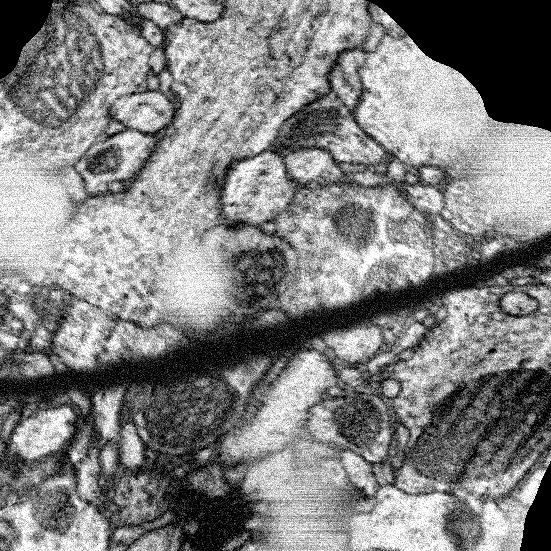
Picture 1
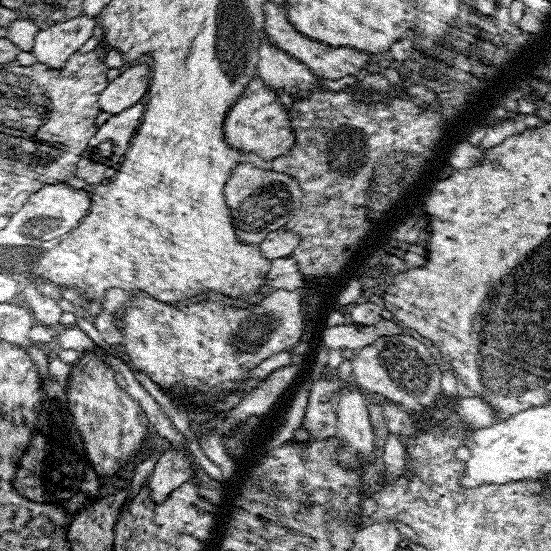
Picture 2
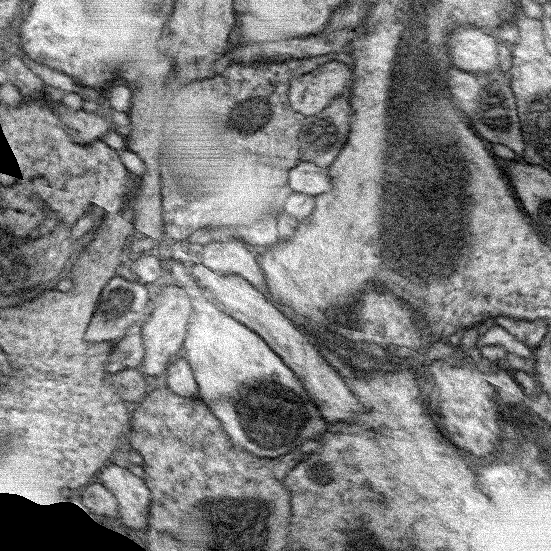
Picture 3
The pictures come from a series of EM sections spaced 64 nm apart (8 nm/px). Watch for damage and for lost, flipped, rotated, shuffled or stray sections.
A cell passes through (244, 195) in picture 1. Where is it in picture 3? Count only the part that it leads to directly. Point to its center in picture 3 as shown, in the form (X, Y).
(310, 93)

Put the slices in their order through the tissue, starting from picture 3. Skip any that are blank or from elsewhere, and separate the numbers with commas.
3, 2, 1

